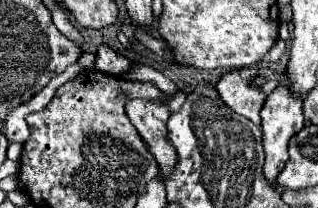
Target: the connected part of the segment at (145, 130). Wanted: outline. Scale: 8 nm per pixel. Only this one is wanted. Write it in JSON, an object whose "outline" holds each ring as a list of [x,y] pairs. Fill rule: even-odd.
{"outline":[[[134,98],[126,102],[126,112],[130,122],[136,126],[140,136],[148,142],[154,158],[162,168],[162,176],[172,172],[176,164],[176,152],[166,138],[166,122],[170,118],[170,98],[160,98],[156,102],[144,102],[142,98]]]}

